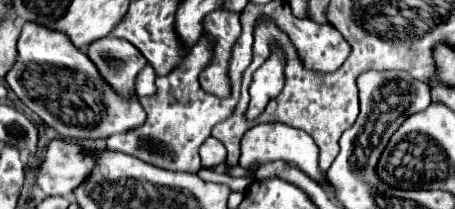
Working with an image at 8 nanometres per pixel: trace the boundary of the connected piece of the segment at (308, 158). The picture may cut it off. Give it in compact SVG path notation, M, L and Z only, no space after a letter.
M259 123L255 127L251 127L243 139L241 139L241 157L239 157L239 165L241 167L249 167L253 163L269 163L269 161L277 161L277 159L283 159L283 161L289 161L291 165L303 169L303 173L311 175L311 177L317 177L317 181L321 181L325 187L329 187L325 181L323 181L323 173L319 171L319 165L317 165L317 145L315 141L303 133L301 129L291 129L287 125L279 125L279 123Z

